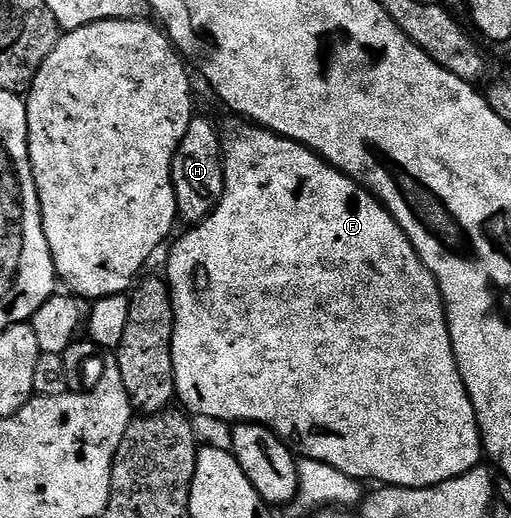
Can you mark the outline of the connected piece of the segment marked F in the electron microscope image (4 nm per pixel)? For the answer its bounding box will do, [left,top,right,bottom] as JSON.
[165,118,484,488]

